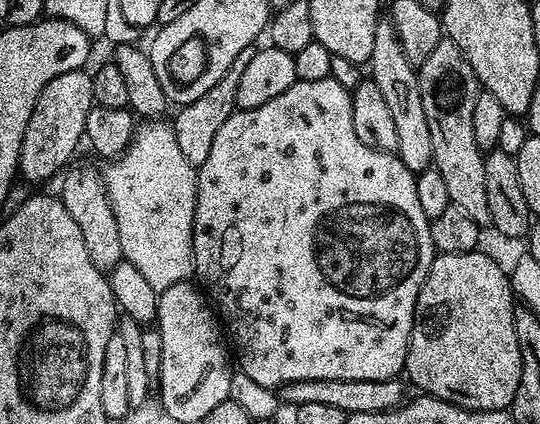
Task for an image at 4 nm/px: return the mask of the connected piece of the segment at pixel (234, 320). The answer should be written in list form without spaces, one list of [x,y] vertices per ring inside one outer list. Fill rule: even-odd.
[[[338,80],[297,81],[286,88],[282,96],[274,96],[274,100],[262,104],[262,108],[237,109],[235,114],[231,114],[226,124],[218,128],[218,136],[214,136],[210,156],[206,156],[196,171],[196,207],[192,229],[195,277],[200,277],[199,285],[206,291],[222,319],[239,373],[269,388],[302,380],[390,380],[404,370],[418,292],[426,280],[426,272],[430,272],[434,257],[430,219],[426,212],[422,212],[422,204],[418,204],[416,175],[406,168],[406,164],[402,164],[395,153],[366,148],[366,144],[358,140],[358,135],[354,133],[354,119],[350,116],[351,107],[351,93],[338,84]]]

